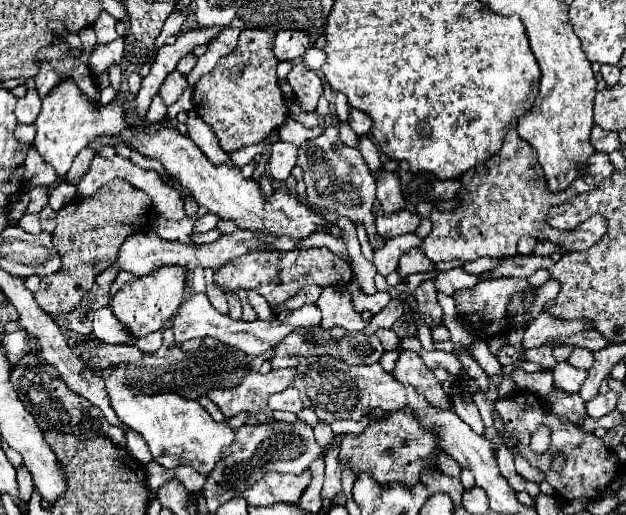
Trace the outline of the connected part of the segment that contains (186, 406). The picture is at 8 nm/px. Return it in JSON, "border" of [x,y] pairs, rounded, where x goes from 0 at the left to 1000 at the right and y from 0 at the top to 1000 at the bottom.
{"border":[[[184,718],[174,734],[168,734],[168,753],[177,777],[181,796],[193,812],[196,823],[222,839],[241,882],[244,893],[264,909],[280,905],[308,905],[321,920],[334,920],[347,897],[356,889],[356,870],[363,870],[372,858],[372,831],[363,819],[343,819],[312,777],[289,773],[283,765],[248,765],[248,769],[228,769],[228,765],[209,765],[200,750],[200,718]]]}

